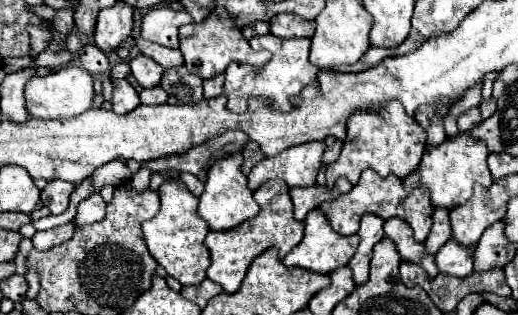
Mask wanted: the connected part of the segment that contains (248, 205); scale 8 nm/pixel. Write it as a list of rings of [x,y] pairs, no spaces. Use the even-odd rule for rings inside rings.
[[[233,153],[225,159],[215,161],[207,171],[205,191],[199,197],[199,217],[207,221],[211,231],[229,231],[237,225],[241,225],[247,219],[253,219],[259,211],[253,193],[247,187],[247,177],[241,173],[243,157],[241,153]]]

